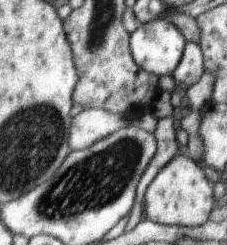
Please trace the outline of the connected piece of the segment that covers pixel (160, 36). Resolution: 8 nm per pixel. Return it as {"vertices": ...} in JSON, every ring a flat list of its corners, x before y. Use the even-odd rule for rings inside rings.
{"vertices":[[165,17,137,27,129,38,130,52,136,64,158,77,173,74,184,54,187,42,184,35]]}

